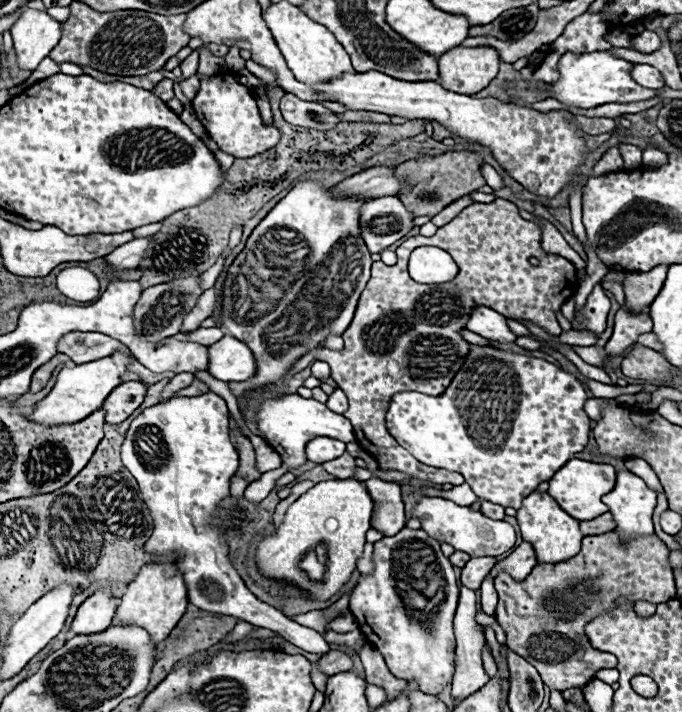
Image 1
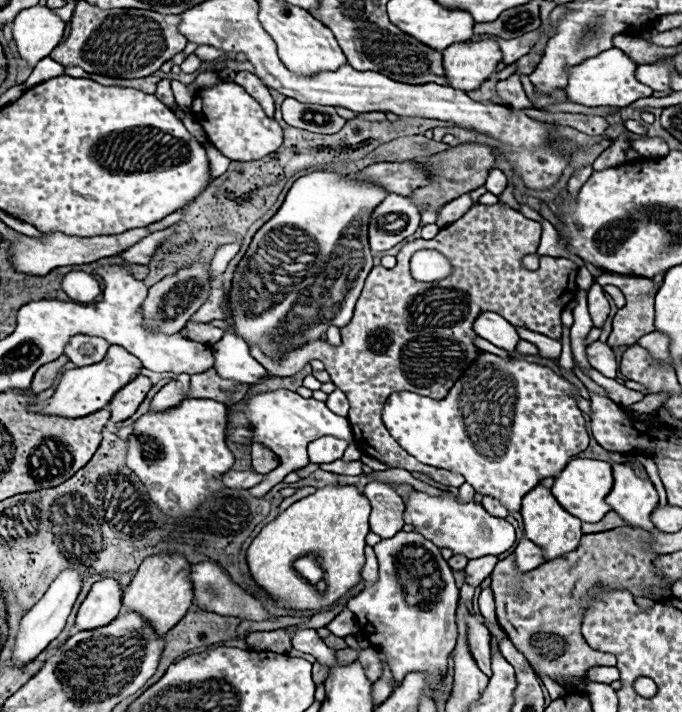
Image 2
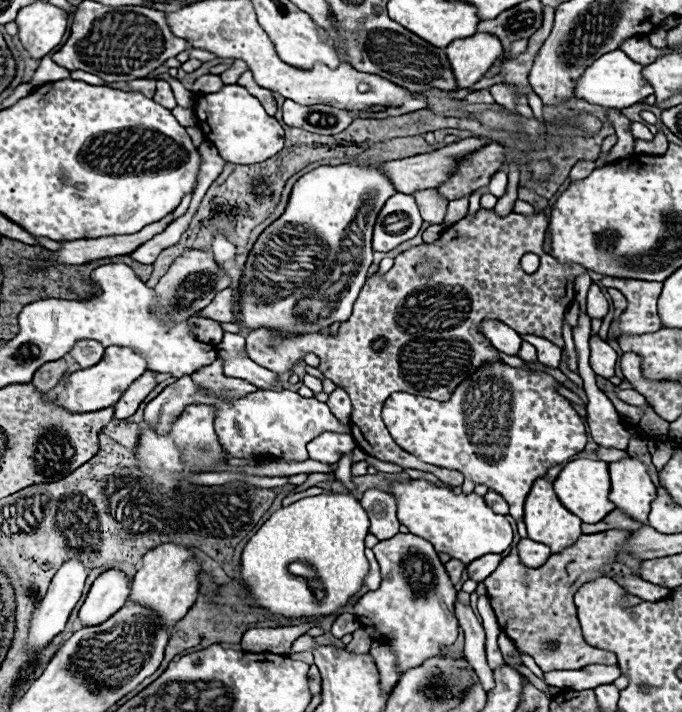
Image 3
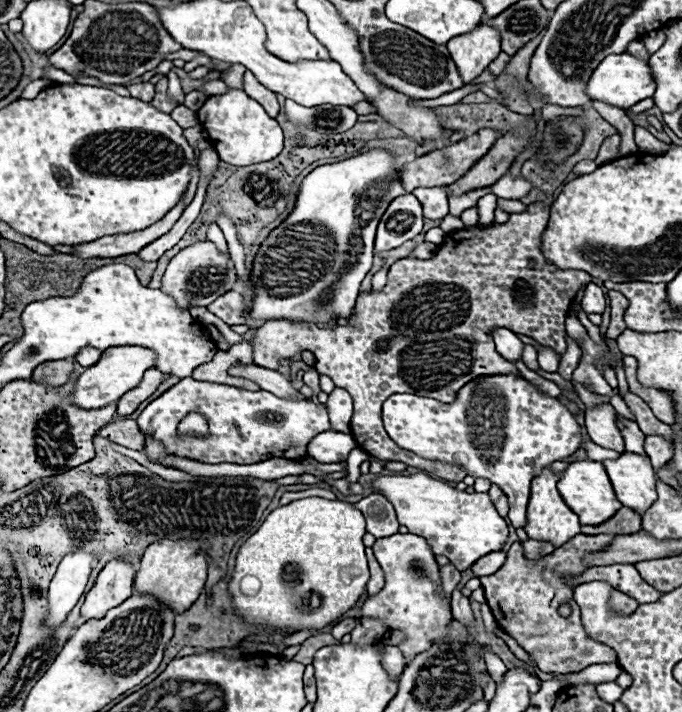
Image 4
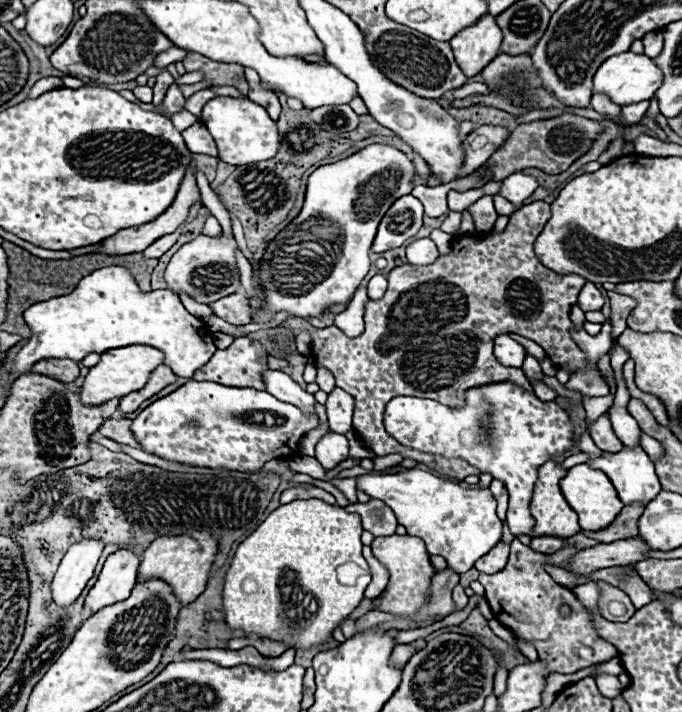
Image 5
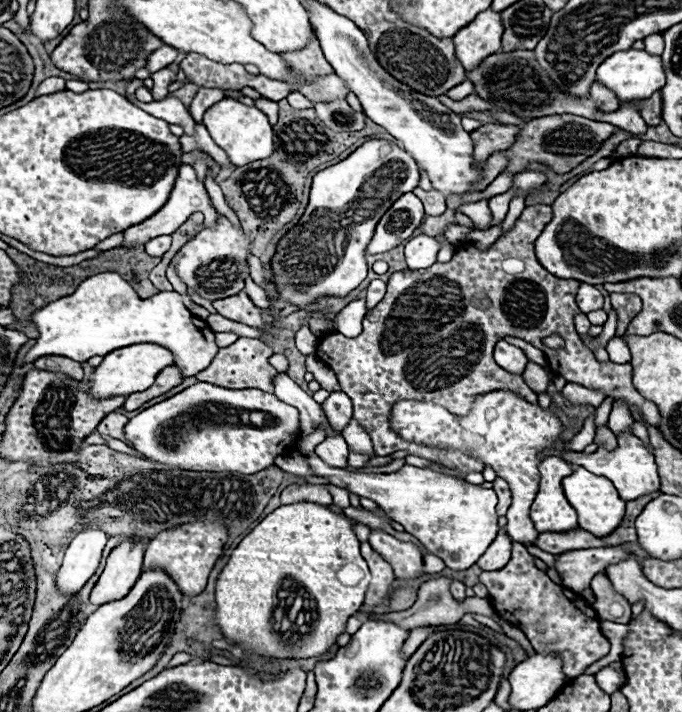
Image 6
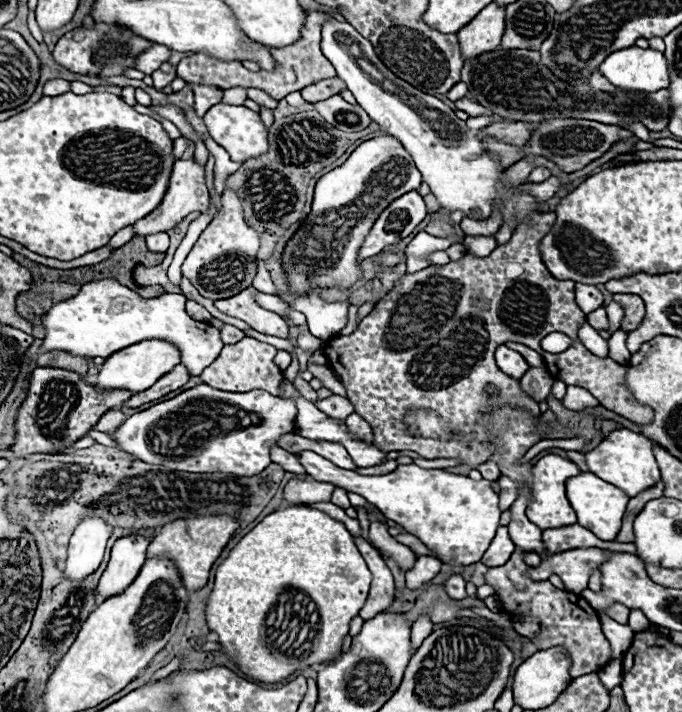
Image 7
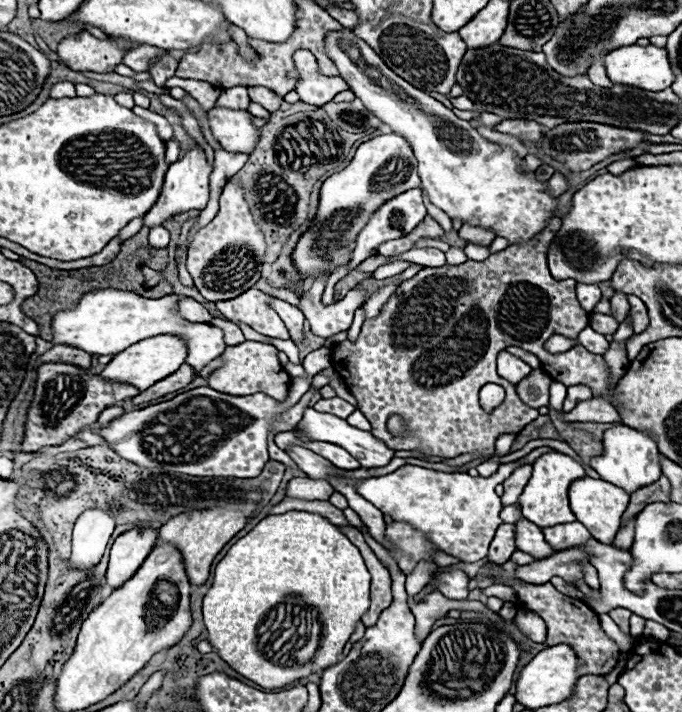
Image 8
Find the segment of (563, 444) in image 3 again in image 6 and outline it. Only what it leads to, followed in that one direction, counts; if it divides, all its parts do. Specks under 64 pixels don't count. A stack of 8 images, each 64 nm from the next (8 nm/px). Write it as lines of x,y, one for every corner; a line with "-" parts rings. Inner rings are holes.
494,390
490,394
478,396
470,414
466,418
454,418
440,406
428,402
398,402
392,410
392,428
406,440
418,444
430,444
438,448
464,450
474,454
484,464
492,466
500,478
510,482
512,504
508,508
508,536
520,544
536,544
538,532
530,522
530,506
536,498
538,490
538,454
544,448
552,448
562,442
558,436
562,434
562,426
556,414
550,410
542,410
538,404
528,404
520,396
504,390

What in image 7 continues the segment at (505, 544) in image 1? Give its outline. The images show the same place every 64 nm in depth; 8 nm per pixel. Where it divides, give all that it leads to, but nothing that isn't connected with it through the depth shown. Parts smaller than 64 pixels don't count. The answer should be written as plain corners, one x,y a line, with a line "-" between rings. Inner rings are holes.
302,450
296,454
306,474
320,482
332,482
334,486
346,488
364,496
374,504
388,520
402,524
410,534
418,536
430,550
434,550
444,564
476,564
488,550
496,528
500,526
498,494
490,480
472,480
468,476
450,474
444,470
428,470
416,464
398,466
394,472
384,476
364,476
354,470
334,466
330,460

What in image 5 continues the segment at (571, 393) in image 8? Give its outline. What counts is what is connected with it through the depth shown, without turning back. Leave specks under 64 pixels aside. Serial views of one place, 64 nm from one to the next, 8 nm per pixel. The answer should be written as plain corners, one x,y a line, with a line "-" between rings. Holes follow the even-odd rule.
586,370
570,376
570,380
566,382
566,388
588,398
602,398
610,392
608,386
602,382
602,378
594,370

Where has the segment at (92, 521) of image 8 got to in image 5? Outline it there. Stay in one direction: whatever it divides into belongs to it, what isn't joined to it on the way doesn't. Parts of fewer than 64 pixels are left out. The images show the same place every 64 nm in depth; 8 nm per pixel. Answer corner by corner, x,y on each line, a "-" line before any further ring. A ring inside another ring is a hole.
82,538
68,548
52,580
54,602
60,606
70,606
80,596
86,582
94,576
102,548
104,542
98,538

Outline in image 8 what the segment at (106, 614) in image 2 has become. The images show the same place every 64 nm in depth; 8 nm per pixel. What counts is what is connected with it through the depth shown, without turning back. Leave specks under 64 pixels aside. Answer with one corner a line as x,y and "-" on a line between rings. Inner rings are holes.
132,528
120,534
110,550
110,564
106,572
106,584
110,588
122,586
138,566
146,560
158,540
156,528

